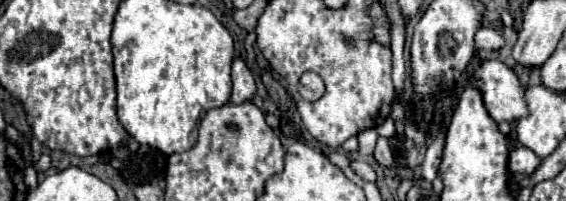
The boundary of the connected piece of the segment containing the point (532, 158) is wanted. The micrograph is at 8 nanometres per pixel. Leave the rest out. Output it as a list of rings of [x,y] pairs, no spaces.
[[[518,147],[510,153],[510,171],[512,173],[532,175],[538,165],[540,165],[540,157],[536,157],[528,147]]]

